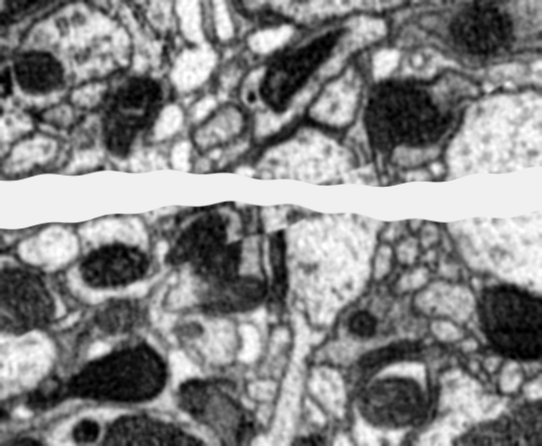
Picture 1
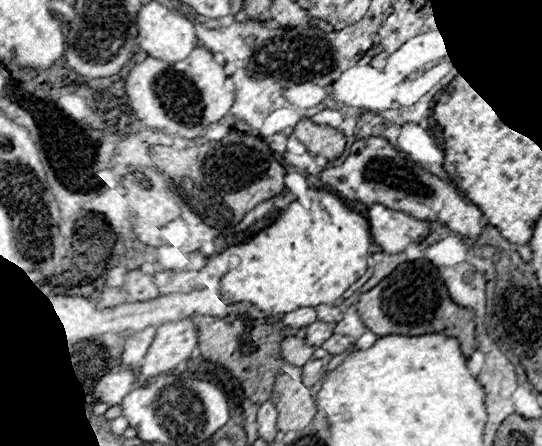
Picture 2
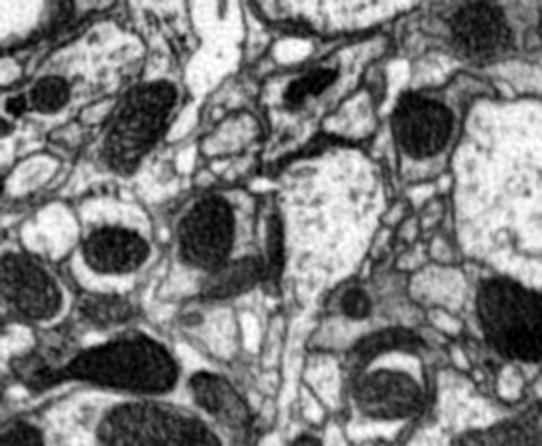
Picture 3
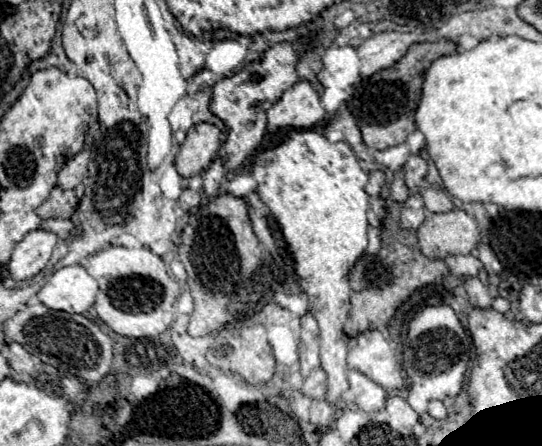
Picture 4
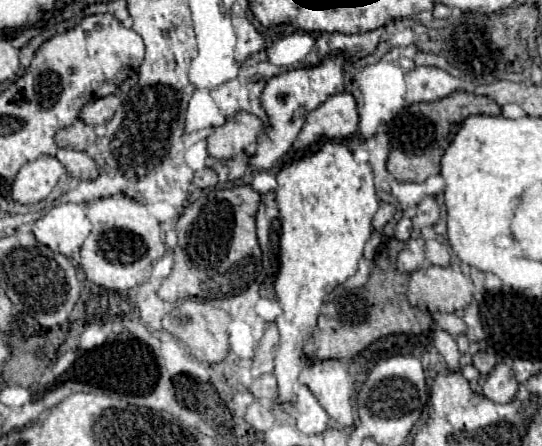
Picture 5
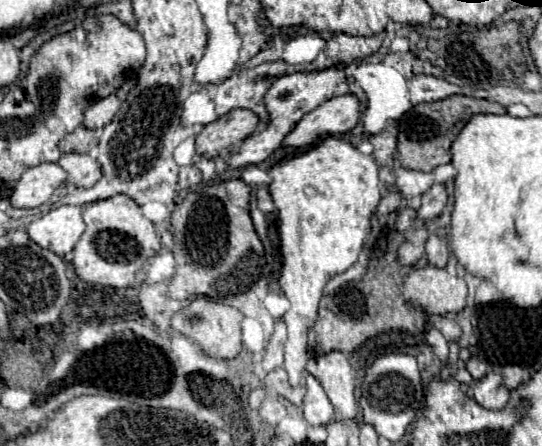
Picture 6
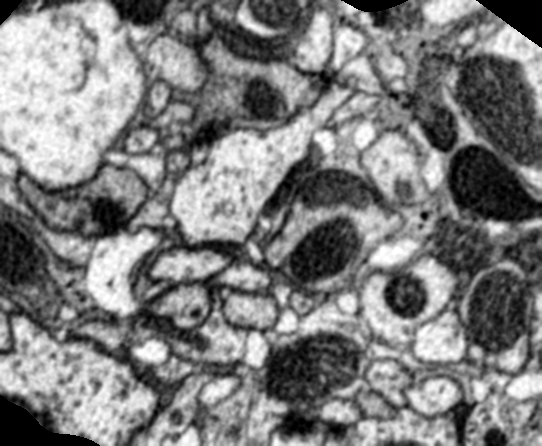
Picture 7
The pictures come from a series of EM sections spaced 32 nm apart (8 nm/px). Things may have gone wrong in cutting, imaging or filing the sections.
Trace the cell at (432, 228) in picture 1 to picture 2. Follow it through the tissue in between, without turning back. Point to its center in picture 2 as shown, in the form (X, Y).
(339, 344)

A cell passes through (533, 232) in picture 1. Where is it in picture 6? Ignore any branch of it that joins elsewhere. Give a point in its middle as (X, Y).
(536, 188)

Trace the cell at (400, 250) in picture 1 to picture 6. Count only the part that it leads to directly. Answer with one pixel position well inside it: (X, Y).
(405, 219)

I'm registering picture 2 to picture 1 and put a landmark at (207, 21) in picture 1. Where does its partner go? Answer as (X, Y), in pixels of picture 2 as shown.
(409, 76)

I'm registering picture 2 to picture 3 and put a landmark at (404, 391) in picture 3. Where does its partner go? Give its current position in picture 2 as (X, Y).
(192, 426)

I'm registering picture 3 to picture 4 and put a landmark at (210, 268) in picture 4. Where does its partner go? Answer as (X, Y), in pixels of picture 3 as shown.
(198, 243)

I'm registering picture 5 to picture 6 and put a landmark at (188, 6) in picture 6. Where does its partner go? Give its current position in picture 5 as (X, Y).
(182, 4)

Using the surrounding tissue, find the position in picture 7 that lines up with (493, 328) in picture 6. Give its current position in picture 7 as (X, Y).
(148, 2)

